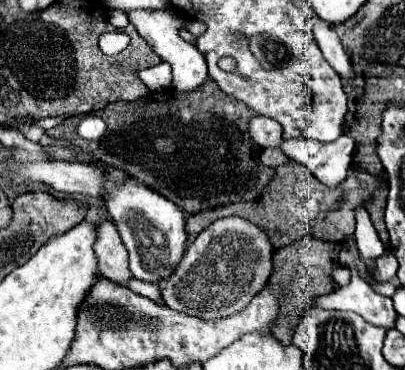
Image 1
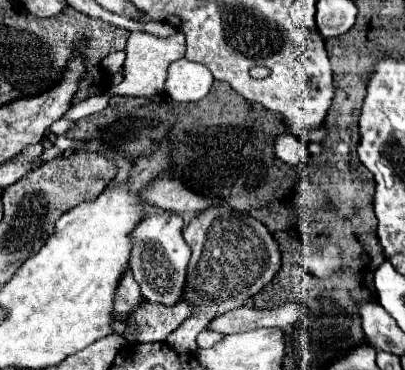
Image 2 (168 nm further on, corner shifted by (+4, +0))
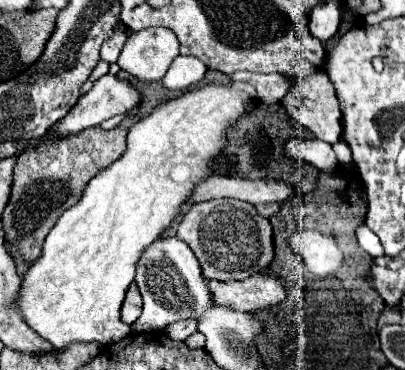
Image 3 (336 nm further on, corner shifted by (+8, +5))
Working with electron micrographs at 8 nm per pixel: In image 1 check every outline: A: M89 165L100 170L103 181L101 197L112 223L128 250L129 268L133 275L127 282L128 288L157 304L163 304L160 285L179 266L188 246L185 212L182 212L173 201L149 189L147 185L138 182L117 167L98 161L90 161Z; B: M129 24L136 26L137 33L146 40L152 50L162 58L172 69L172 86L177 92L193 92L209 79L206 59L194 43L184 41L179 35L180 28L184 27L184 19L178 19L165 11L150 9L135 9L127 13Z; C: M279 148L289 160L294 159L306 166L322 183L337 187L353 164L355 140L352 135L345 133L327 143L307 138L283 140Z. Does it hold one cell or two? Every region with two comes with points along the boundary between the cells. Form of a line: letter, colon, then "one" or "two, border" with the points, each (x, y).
A: two, border (133, 277), (149, 280), (159, 285)
B: one
C: one

